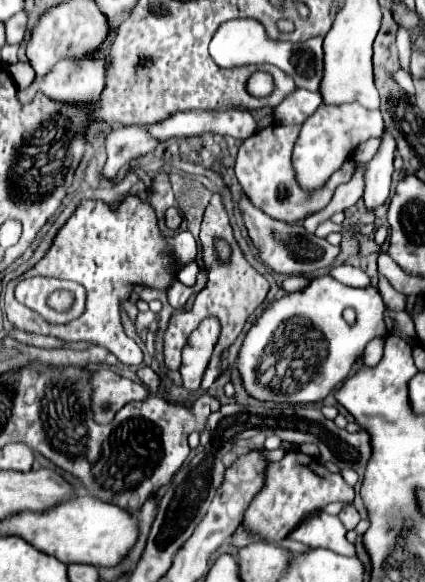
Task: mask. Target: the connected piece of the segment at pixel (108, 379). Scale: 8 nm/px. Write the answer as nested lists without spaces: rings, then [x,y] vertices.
[[[98,368],[91,374],[95,423],[109,423],[123,405],[143,401],[148,397],[148,390],[143,384],[123,378],[109,369]]]

